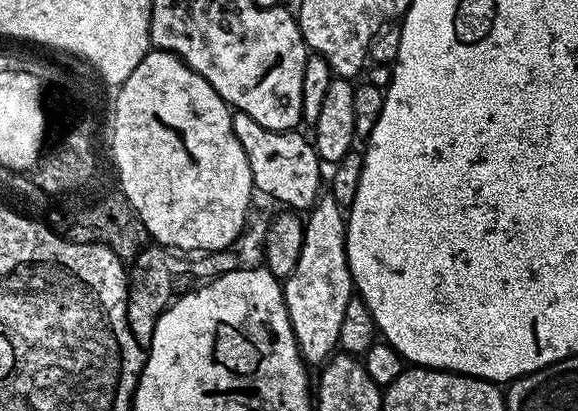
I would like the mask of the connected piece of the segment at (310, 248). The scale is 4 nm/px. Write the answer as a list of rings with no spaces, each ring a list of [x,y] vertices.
[[[329,194],[320,195],[314,206],[309,209],[303,225],[304,244],[301,246],[295,272],[282,281],[283,304],[287,307],[287,317],[295,335],[304,361],[308,365],[322,365],[336,351],[341,334],[341,318],[345,318],[345,306],[353,298],[351,271],[347,265],[347,221],[344,209]]]

